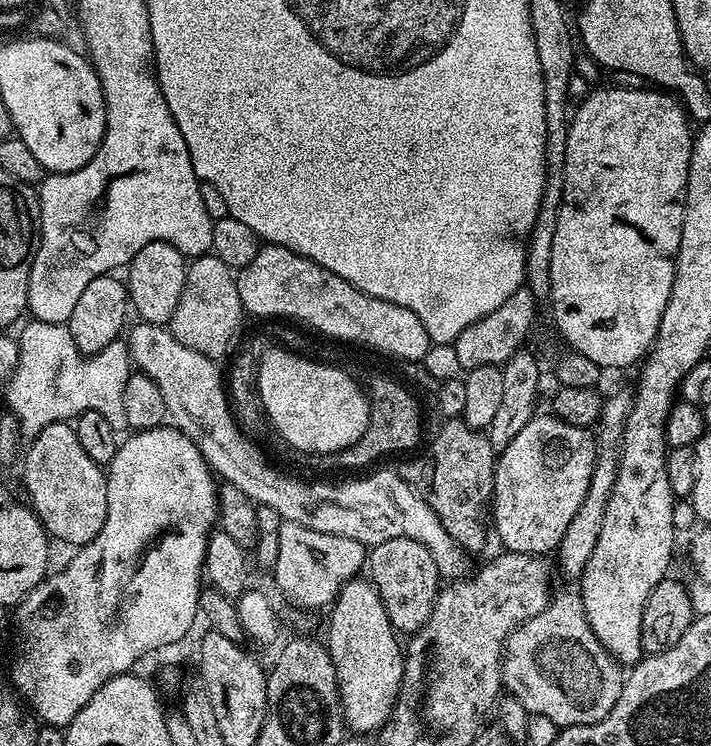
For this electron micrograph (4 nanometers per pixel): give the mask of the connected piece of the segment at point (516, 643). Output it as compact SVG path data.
M575 591L568 592L551 601L548 607L534 618L521 624L508 637L502 661L502 684L505 689L533 716L545 716L561 728L579 724L597 724L610 710L624 689L625 669L619 660L613 658L598 642L590 622L586 618L584 604Z

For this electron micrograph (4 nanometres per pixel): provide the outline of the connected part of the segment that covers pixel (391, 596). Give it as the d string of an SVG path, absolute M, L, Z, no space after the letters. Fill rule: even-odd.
M390 538L371 549L370 560L376 563L374 583L393 629L400 634L419 633L420 627L431 621L442 591L442 577L430 550L422 542L414 542L414 538Z

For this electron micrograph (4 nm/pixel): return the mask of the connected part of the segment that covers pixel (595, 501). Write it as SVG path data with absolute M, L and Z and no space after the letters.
M631 387L620 388L611 397L605 399L598 429L595 433L596 438L596 465L590 478L590 486L586 498L582 498L582 506L578 506L578 514L574 522L566 530L558 549L560 556L560 568L568 576L579 578L584 574L584 567L588 564L590 554L594 554L594 546L598 546L598 534L602 534L602 522L606 518L606 506L610 502L610 494L614 490L616 481L616 466L620 458L620 444L624 441L624 427L626 418L632 409L632 398L634 392Z

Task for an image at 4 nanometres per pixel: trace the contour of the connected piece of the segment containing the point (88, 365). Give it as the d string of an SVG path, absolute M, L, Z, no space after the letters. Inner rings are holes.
M33 319L18 336L20 357L16 372L6 381L7 411L16 417L25 441L35 440L46 426L68 422L84 412L97 412L114 426L117 434L129 427L123 405L130 368L120 357L116 344L95 354L78 350L70 330L63 324L47 324ZM128 367L128 368L127 368Z

